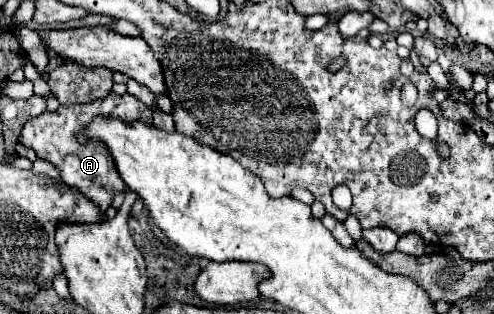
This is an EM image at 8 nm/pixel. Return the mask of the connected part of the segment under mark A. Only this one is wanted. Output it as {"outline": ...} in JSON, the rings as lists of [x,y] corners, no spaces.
{"outline":[[[111,92],[107,98],[99,98],[93,100],[89,104],[73,104],[73,106],[59,106],[55,112],[43,112],[35,118],[29,118],[19,134],[19,142],[25,148],[35,150],[37,158],[51,162],[59,174],[61,180],[65,184],[77,186],[85,196],[89,196],[91,200],[95,200],[99,204],[101,210],[107,210],[113,202],[113,196],[117,192],[123,192],[127,186],[121,180],[119,172],[115,170],[115,162],[111,158],[109,148],[99,142],[99,140],[85,140],[79,142],[77,134],[87,128],[87,124],[95,118],[95,116],[107,116],[107,118],[117,118],[125,124],[135,122],[135,120],[143,120],[149,122],[153,118],[153,110],[147,108],[143,102],[139,102],[135,96],[131,94],[123,94],[117,96],[115,92]]]}

